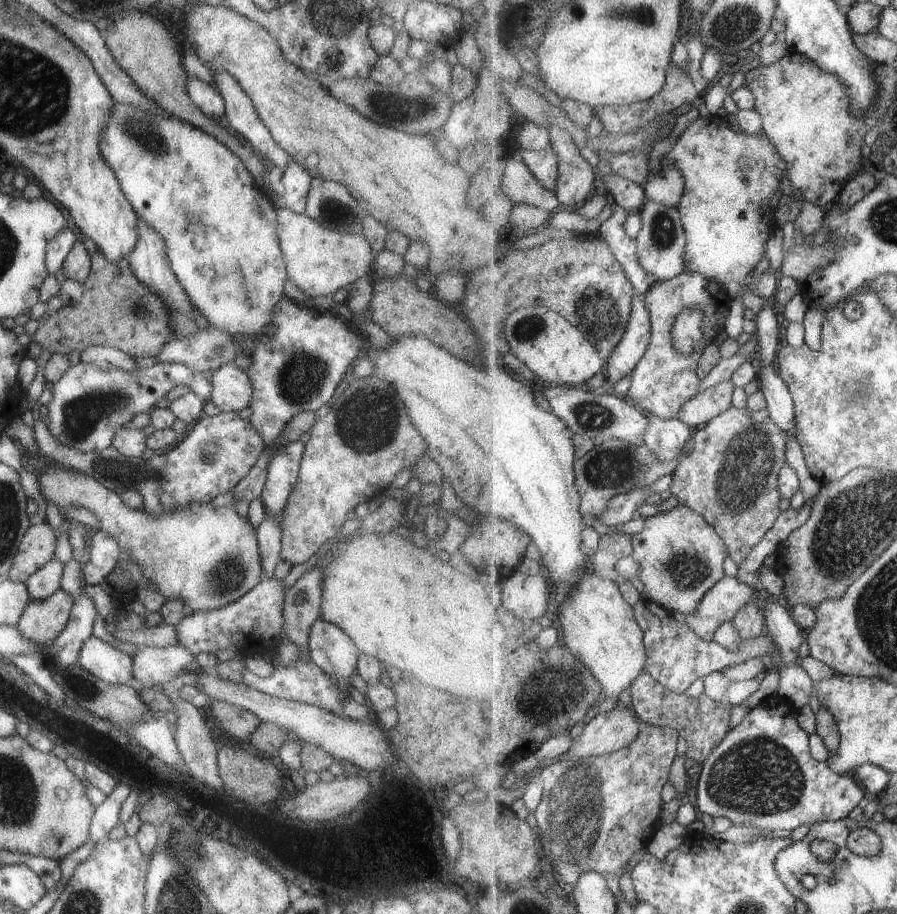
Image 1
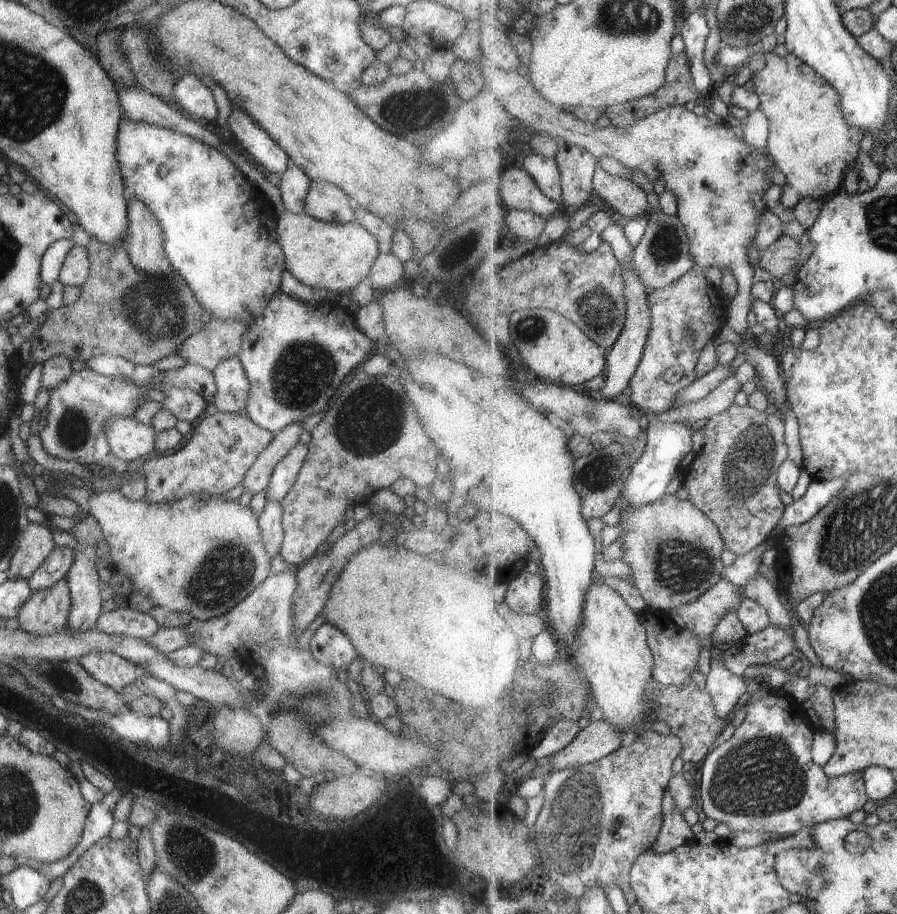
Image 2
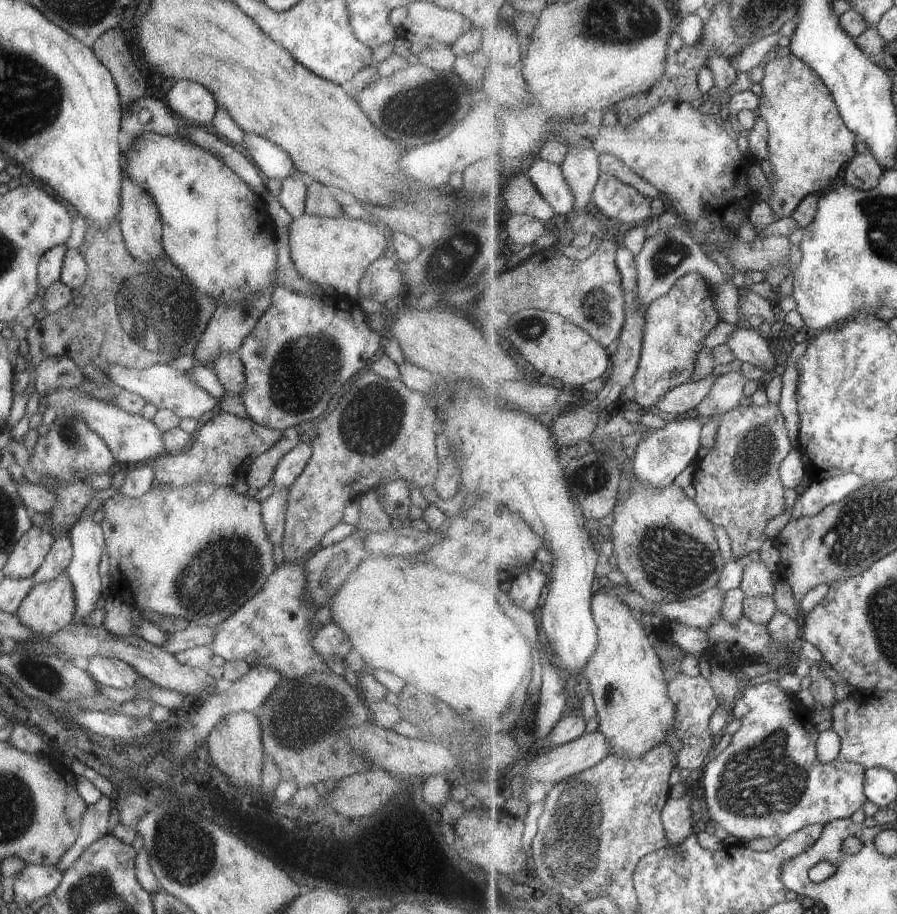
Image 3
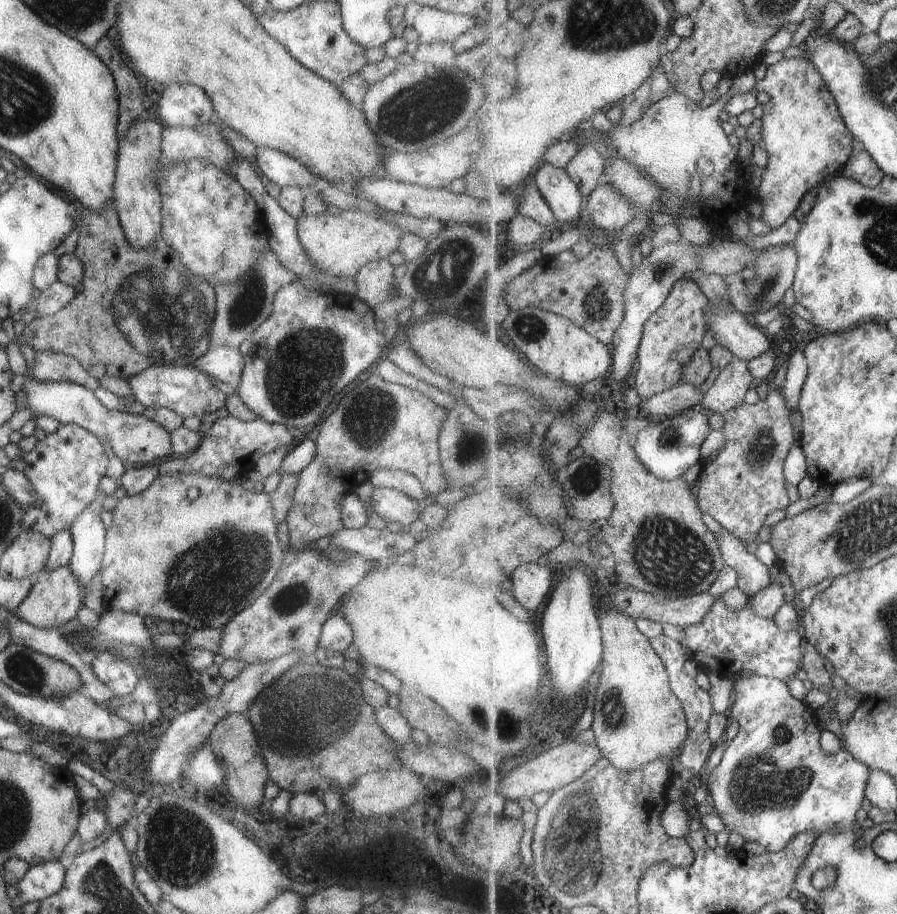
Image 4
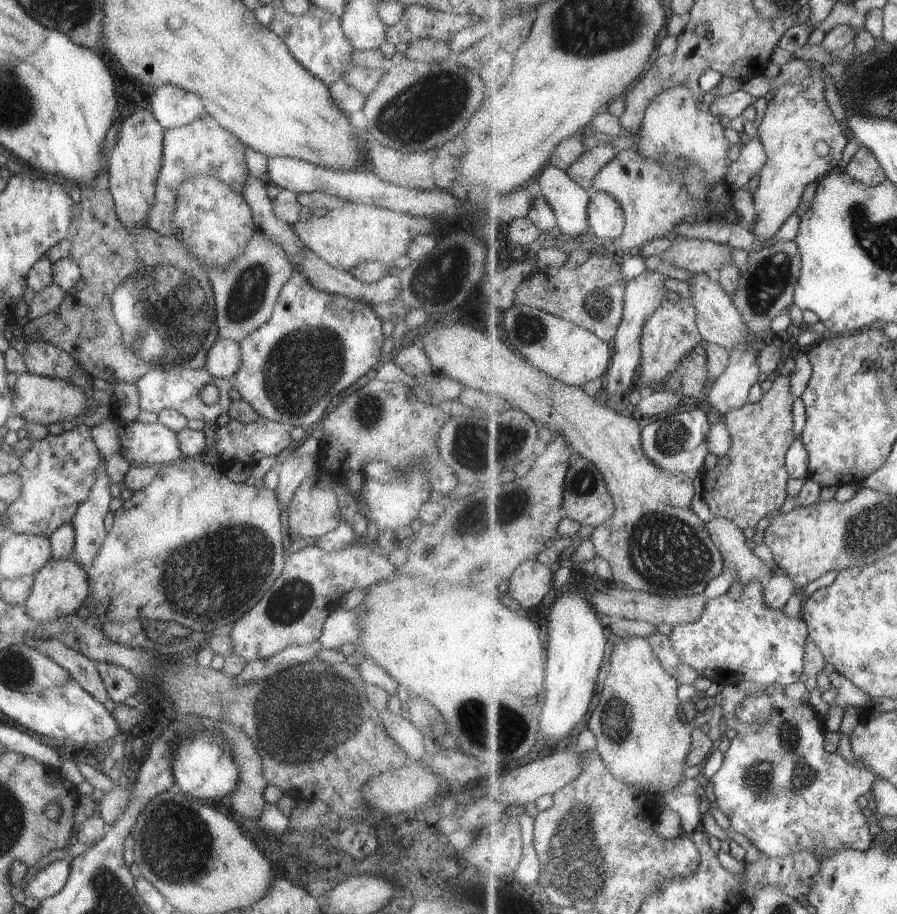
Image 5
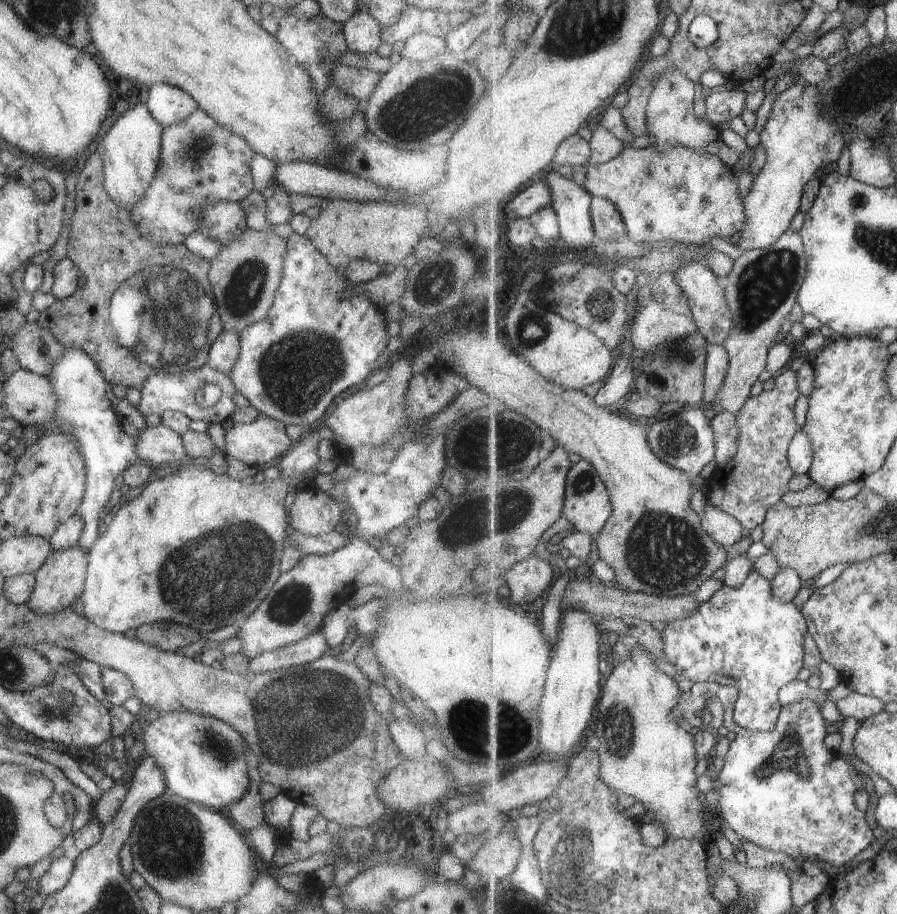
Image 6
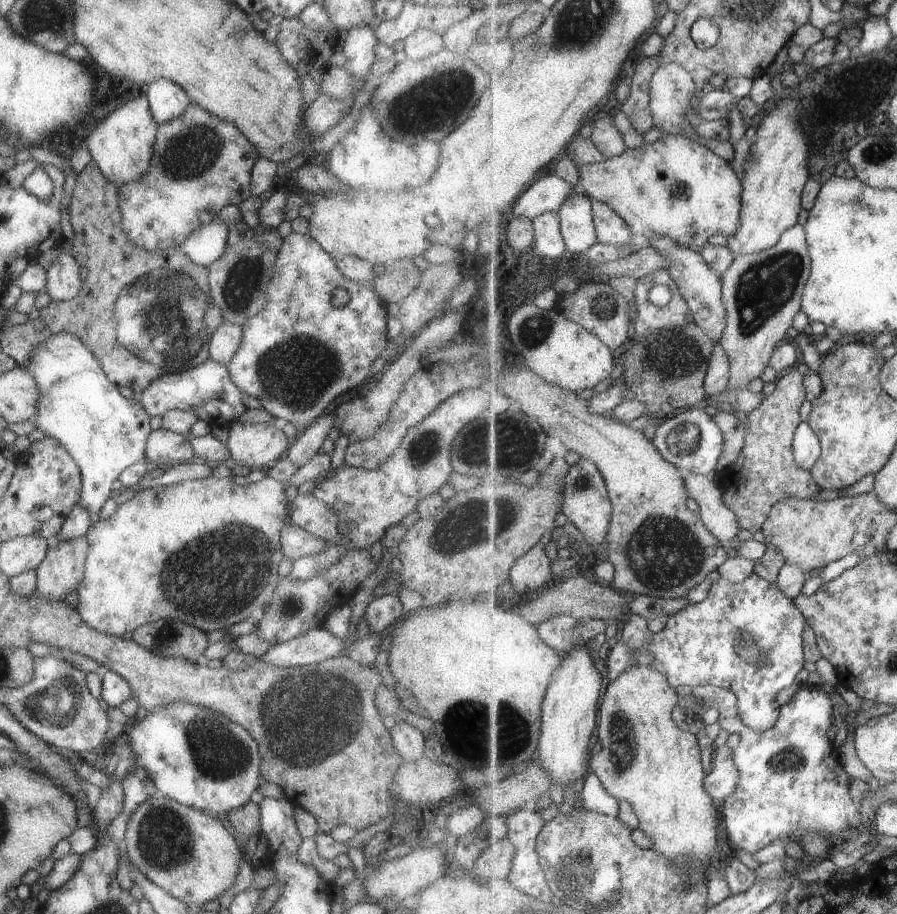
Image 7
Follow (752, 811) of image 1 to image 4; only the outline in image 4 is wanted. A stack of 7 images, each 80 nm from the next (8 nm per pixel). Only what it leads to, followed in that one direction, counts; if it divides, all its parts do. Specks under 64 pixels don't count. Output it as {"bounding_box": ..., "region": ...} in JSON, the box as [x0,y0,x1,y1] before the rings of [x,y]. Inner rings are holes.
{"bounding_box":[707,675,872,852],"region":[[[751,675],[741,680],[737,679],[734,684],[734,698],[733,706],[729,710],[729,716],[731,721],[735,720],[738,722],[740,726],[739,732],[727,743],[721,762],[708,776],[707,782],[707,790],[714,801],[713,807],[717,815],[721,818],[725,828],[731,832],[740,834],[745,841],[753,840],[753,842],[759,843],[767,851],[775,852],[791,845],[796,839],[796,836],[805,831],[817,831],[819,836],[825,831],[831,831],[833,827],[837,827],[838,829],[859,827],[855,820],[857,820],[859,808],[863,806],[863,800],[865,800],[866,797],[866,788],[868,787],[869,777],[872,775],[872,769],[860,760],[857,760],[857,757],[854,757],[853,753],[850,753],[845,748],[834,755],[829,755],[823,750],[820,743],[823,730],[820,730],[816,710],[809,707],[809,705],[802,700],[795,698],[785,681],[769,677],[760,677],[759,675]]]}

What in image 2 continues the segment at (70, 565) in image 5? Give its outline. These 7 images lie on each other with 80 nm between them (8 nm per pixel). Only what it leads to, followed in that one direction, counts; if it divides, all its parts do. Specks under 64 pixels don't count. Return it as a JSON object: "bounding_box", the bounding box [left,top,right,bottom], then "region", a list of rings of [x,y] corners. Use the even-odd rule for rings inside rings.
{"bounding_box":[14,578,70,635],"region":[[[65,578],[47,590],[38,590],[24,600],[14,620],[22,631],[50,635],[65,628],[70,609],[70,594]]]}

